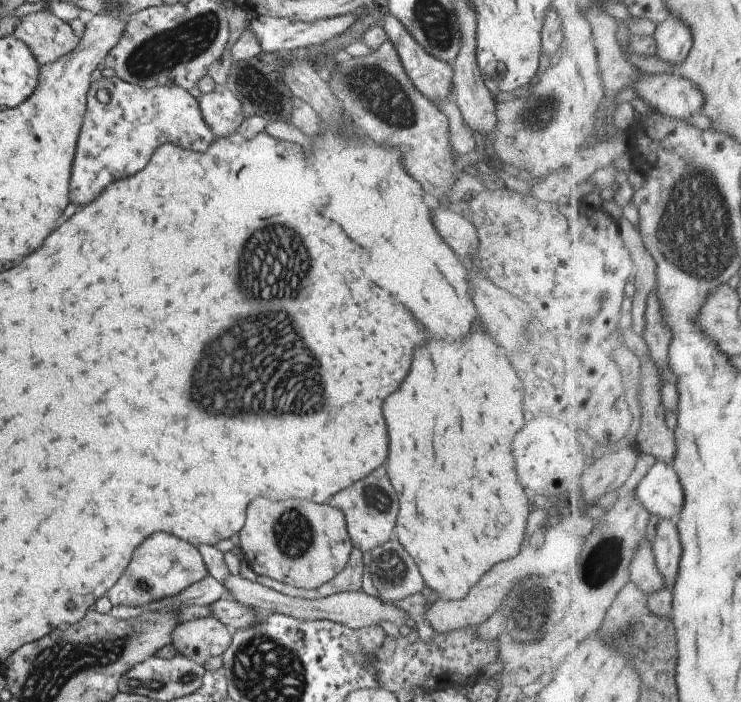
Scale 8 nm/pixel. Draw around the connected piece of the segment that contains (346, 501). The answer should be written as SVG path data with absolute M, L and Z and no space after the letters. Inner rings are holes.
M380 466L370 476L356 482L354 486L338 492L330 500L330 504L342 510L345 515L347 532L353 548L358 548L360 552L365 553L390 540L398 516L398 496L394 494L394 488L390 484L386 466Z

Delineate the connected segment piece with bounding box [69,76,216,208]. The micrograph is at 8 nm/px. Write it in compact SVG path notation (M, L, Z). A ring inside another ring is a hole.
M102 77L99 81L96 81L91 84L90 90L87 94L87 109L85 118L83 120L83 125L81 130L79 131L79 137L77 142L77 147L75 150L75 157L73 162L73 167L71 168L71 176L70 176L70 204L77 204L80 208L80 204L82 207L90 204L96 199L96 196L100 196L104 190L112 183L118 180L122 180L124 178L130 177L130 175L136 174L138 170L142 170L144 166L146 166L147 162L150 160L150 157L154 154L154 151L164 143L170 143L173 145L180 145L182 148L188 150L195 150L204 152L210 145L211 142L216 139L215 134L210 130L210 127L205 123L205 120L202 116L201 110L199 109L198 101L188 93L187 90L184 90L179 86L159 86L154 87L153 89L143 89L141 86L137 84L130 84L124 82L121 78L115 77ZM99 90L105 90L110 95L110 100L104 104L98 97L97 92Z

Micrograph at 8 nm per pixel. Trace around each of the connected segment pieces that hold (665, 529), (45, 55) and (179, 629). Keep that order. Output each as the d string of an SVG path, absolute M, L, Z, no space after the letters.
M660 519L654 543L659 569L667 581L667 587L674 590L681 573L685 549L678 523L670 519Z
M50 11L24 15L12 36L25 42L41 65L70 54L81 41L67 22Z
M207 616L180 623L172 632L171 646L179 655L199 665L222 655L231 644L233 632L218 618Z

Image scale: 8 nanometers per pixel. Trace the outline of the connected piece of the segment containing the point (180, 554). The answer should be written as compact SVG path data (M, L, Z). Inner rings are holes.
M152 534L138 546L122 577L106 592L112 606L144 608L152 602L174 597L209 576L204 560L192 544L172 534Z

